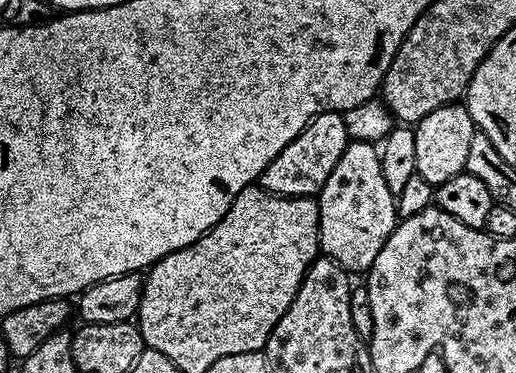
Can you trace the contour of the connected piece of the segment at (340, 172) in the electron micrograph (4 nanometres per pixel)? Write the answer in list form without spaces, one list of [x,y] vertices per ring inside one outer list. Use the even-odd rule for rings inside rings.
[[[349,140],[346,151],[342,151],[342,159],[338,159],[338,167],[330,171],[330,179],[320,188],[320,251],[325,257],[331,257],[349,274],[363,274],[372,268],[374,259],[378,259],[378,251],[386,243],[388,236],[395,231],[398,224],[396,197],[386,187],[386,179],[382,175],[379,148],[370,141]]]

